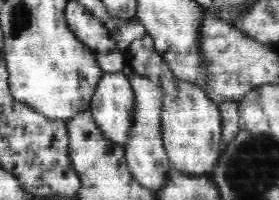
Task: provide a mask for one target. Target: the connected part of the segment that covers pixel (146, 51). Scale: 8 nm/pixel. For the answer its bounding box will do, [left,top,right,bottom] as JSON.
[123,34,222,175]

